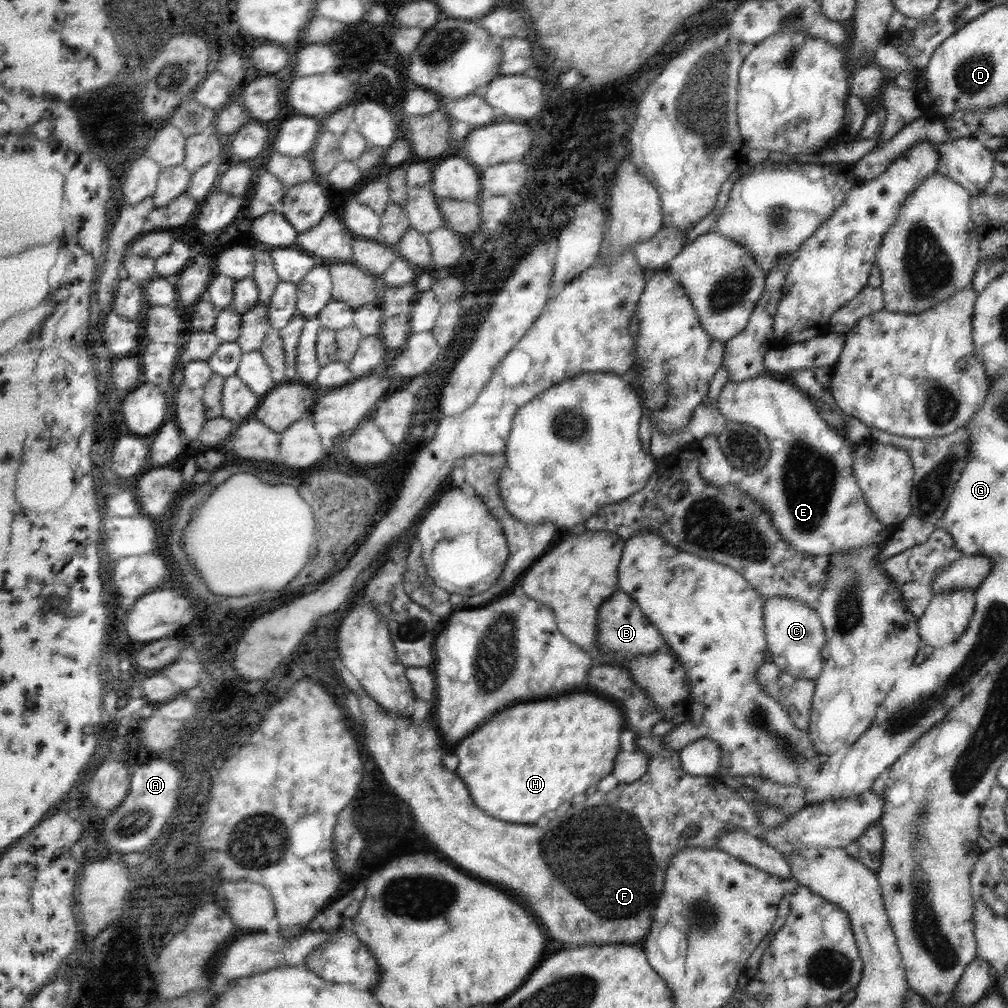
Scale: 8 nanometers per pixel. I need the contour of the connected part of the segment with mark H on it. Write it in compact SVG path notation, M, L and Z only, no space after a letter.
M586 688L568 696L536 699L534 702L514 704L496 712L483 725L462 739L453 752L459 763L455 770L470 791L472 800L487 815L516 824L536 825L536 820L562 802L584 794L590 786L613 771L616 754L620 751L620 734L625 728L621 708L613 700L588 692Z

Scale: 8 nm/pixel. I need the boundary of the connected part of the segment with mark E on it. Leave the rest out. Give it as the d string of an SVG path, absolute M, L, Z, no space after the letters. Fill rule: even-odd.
M768 372L740 382L728 380L717 399L718 410L727 421L750 424L764 433L770 451L766 466L758 472L745 475L735 486L752 500L759 502L761 508L768 510L773 525L782 534L782 538L790 542L794 550L800 550L804 554L814 557L830 556L860 549L865 544L881 544L891 536L892 528L878 522L858 486L852 470L854 452L858 449L858 444L831 427L821 417L815 403L790 379L773 376Z

